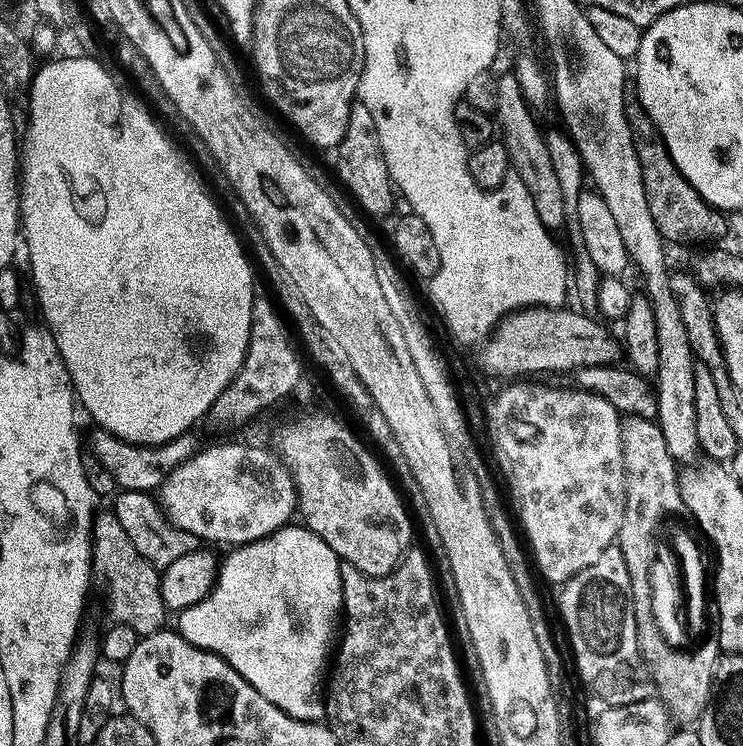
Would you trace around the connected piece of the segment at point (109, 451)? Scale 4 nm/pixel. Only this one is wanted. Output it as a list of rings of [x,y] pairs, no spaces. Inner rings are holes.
[[[96,430],[92,436],[91,455],[98,462],[102,462],[102,466],[106,466],[106,470],[110,470],[110,474],[114,474],[117,489],[152,494],[164,487],[164,482],[170,478],[170,474],[174,474],[195,456],[199,456],[201,451],[202,443],[200,444],[196,434],[179,436],[177,440],[171,440],[166,445],[146,448],[143,444],[131,444],[120,440],[112,432]]]

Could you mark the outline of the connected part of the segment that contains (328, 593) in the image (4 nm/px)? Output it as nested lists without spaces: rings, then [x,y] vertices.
[[[307,526],[296,527],[283,528],[280,532],[276,532],[273,536],[267,536],[266,539],[260,540],[256,544],[245,544],[237,547],[233,551],[236,553],[225,564],[223,561],[219,567],[218,579],[212,593],[202,602],[198,602],[186,611],[179,613],[178,631],[186,638],[186,642],[190,642],[207,652],[213,652],[215,656],[220,656],[226,662],[230,662],[230,666],[234,666],[234,670],[238,670],[238,674],[242,674],[268,702],[274,702],[274,706],[278,706],[278,710],[290,714],[290,718],[319,724],[326,716],[326,673],[330,668],[330,653],[333,651],[334,641],[338,636],[338,625],[341,623],[344,610],[344,591],[342,590],[342,572],[340,570],[342,561],[338,554],[334,554],[334,550],[330,550],[330,546],[326,542],[322,542],[322,538],[318,538],[318,534],[311,532]]]

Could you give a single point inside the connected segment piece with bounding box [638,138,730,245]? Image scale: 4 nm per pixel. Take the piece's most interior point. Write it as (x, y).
(683, 217)

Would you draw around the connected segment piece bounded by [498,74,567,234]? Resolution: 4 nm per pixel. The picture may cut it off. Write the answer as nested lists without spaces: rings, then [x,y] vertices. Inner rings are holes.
[[[508,74],[505,80],[499,81],[500,106],[498,109],[498,124],[502,129],[502,143],[509,152],[511,171],[520,175],[523,191],[534,198],[534,208],[538,216],[547,226],[548,231],[556,234],[565,227],[566,209],[563,202],[561,183],[558,182],[557,171],[547,146],[545,129],[540,129],[536,121],[537,113],[534,111],[527,98],[524,97],[523,88],[516,80],[515,75]]]

